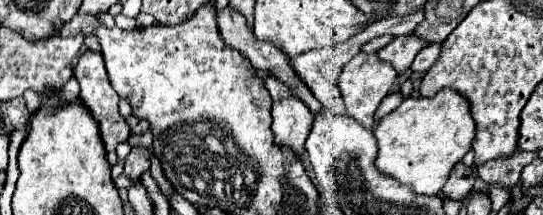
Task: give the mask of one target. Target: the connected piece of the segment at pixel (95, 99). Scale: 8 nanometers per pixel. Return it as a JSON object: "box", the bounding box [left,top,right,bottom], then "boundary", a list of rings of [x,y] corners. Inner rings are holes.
{"box":[74,50,130,164],"boundary":[[[86,50],[76,68],[74,68],[74,76],[80,84],[80,102],[90,110],[90,114],[94,116],[94,120],[98,122],[98,128],[100,128],[100,136],[102,136],[102,142],[104,142],[104,150],[106,150],[106,160],[110,164],[116,164],[116,146],[120,142],[126,142],[128,136],[130,136],[130,128],[126,124],[126,120],[118,114],[118,102],[120,102],[120,96],[114,92],[108,76],[106,76],[106,68],[104,68],[104,60],[102,60],[102,54],[100,52],[92,52],[92,50]]]}

